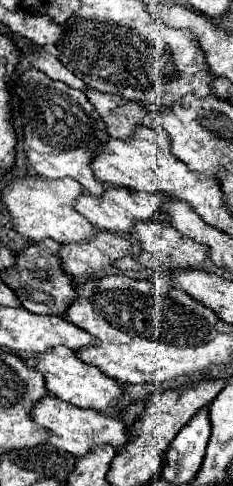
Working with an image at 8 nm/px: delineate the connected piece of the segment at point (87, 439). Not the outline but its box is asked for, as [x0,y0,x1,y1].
[32,397,128,457]

